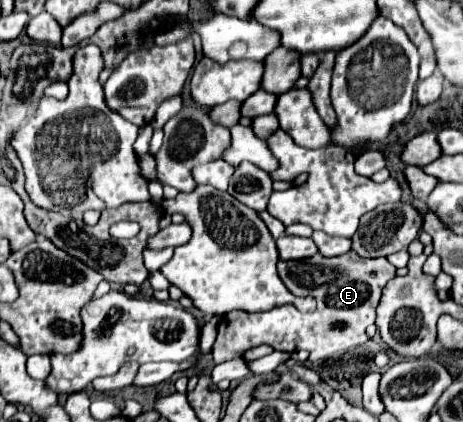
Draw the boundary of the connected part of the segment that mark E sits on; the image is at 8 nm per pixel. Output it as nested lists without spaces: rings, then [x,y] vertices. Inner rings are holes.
[[[354,251],[330,259],[316,253],[314,257],[300,261],[278,261],[278,275],[294,295],[316,297],[318,309],[314,313],[300,313],[294,305],[284,305],[264,313],[226,313],[218,323],[218,337],[212,349],[214,363],[242,357],[246,349],[262,343],[286,353],[304,349],[308,351],[308,361],[332,357],[332,353],[346,353],[348,349],[366,343],[366,327],[374,323],[382,289],[392,277],[396,277],[396,267],[384,257],[362,259]],[[334,321],[346,321],[348,327],[344,331],[332,331],[330,323]]]

